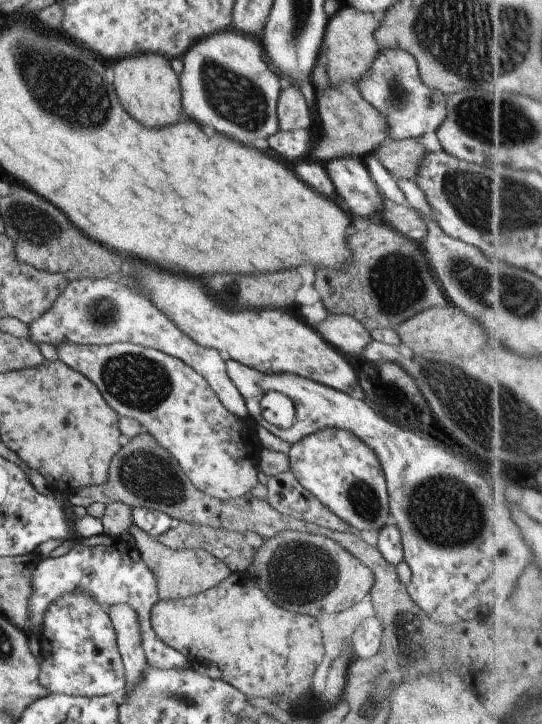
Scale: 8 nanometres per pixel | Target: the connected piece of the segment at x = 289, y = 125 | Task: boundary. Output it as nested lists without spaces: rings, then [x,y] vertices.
[[[287,85],[280,89],[276,100],[276,117],[281,131],[308,129],[311,124],[309,108],[297,87]]]

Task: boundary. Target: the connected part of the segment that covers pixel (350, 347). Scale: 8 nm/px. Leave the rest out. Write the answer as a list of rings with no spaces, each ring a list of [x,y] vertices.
[[[329,314],[313,327],[320,337],[335,350],[347,356],[357,356],[372,340],[370,332],[353,316]]]

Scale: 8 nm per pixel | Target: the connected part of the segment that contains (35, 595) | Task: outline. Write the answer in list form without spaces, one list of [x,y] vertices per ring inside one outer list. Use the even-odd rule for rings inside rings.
[[[105,535],[75,539],[71,550],[56,558],[40,559],[31,574],[31,594],[27,600],[27,628],[37,633],[43,624],[43,614],[47,606],[69,592],[83,590],[99,606],[108,608],[113,604],[129,604],[137,614],[137,624],[141,628],[141,648],[146,658],[147,667],[185,668],[188,660],[177,650],[165,646],[150,628],[150,614],[153,604],[157,602],[157,587],[153,572],[145,566],[135,547],[123,544],[122,540]]]

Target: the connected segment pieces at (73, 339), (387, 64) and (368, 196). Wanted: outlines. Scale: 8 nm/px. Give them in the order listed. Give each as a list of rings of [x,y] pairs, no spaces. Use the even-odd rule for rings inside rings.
[[[117,276],[83,277],[68,281],[65,290],[53,300],[49,310],[45,310],[37,320],[30,322],[27,330],[29,340],[35,345],[43,342],[49,346],[57,346],[67,340],[73,344],[95,346],[133,343],[164,352],[181,360],[202,376],[227,412],[241,420],[249,419],[243,398],[227,376],[224,355],[213,348],[196,345],[172,320],[159,312],[145,295],[125,286]]]
[[[379,48],[373,64],[357,82],[356,89],[363,102],[385,116],[389,126],[388,140],[417,138],[425,132],[435,131],[445,120],[446,97],[421,82],[415,58],[407,50]]]
[[[333,158],[322,164],[322,167],[335,186],[335,199],[350,218],[381,222],[377,212],[387,202],[361,158]]]

